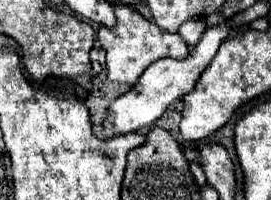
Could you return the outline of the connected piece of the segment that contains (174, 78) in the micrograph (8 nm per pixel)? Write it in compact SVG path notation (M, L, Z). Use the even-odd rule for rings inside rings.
M227 22L219 24L219 26L209 26L201 38L201 42L191 48L189 56L185 60L157 60L157 64L151 64L139 78L139 82L125 92L123 96L115 98L109 106L107 106L107 116L113 120L113 136L123 136L129 132L135 132L139 128L145 126L153 126L163 112L167 110L167 106L185 96L187 92L193 90L197 78L201 76L201 72L209 66L209 62L213 60L213 56L217 54L221 42L225 40L225 36L231 32L231 28L227 26Z

